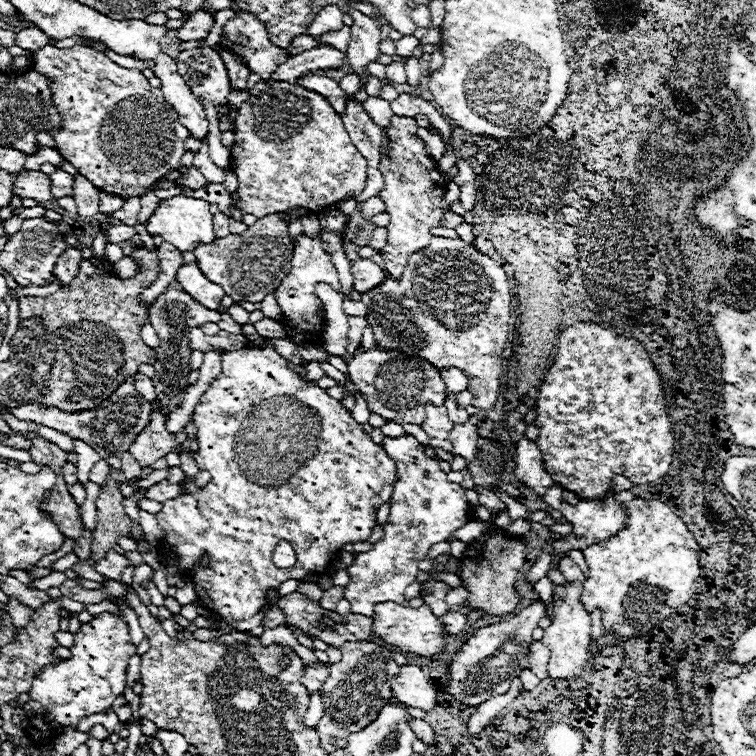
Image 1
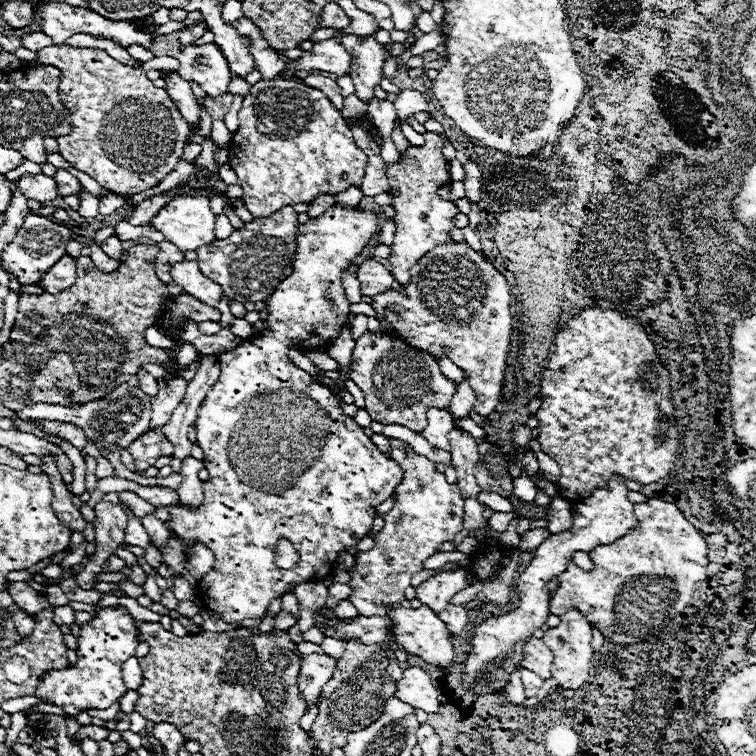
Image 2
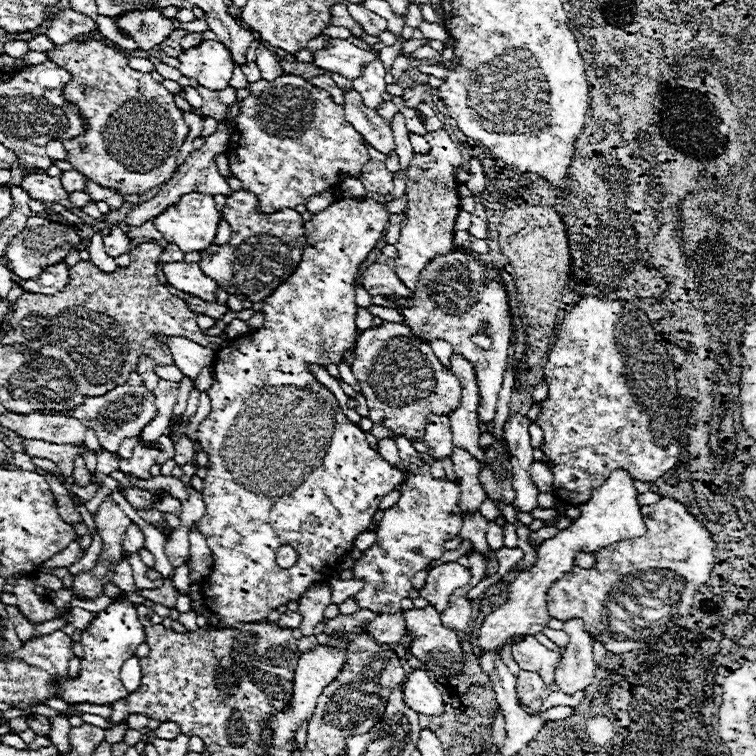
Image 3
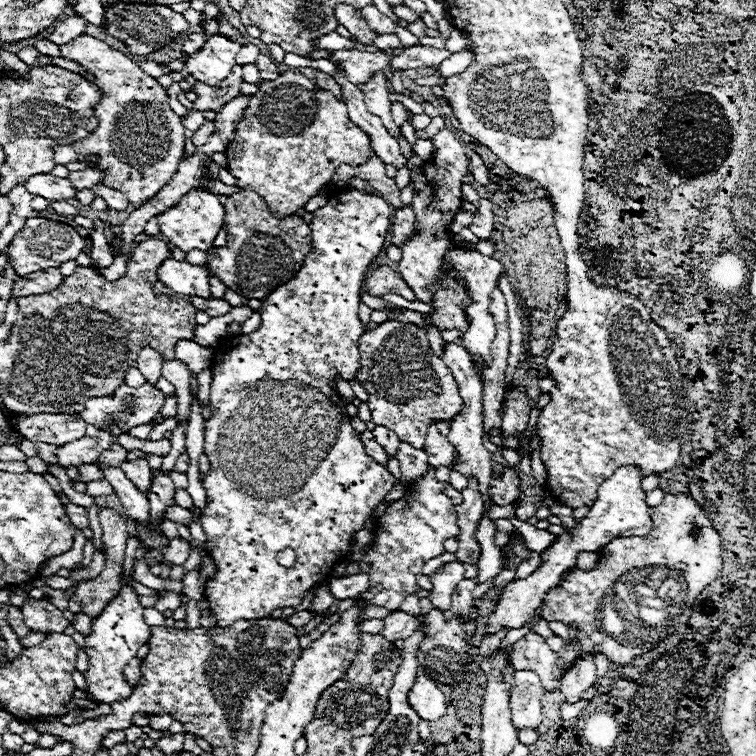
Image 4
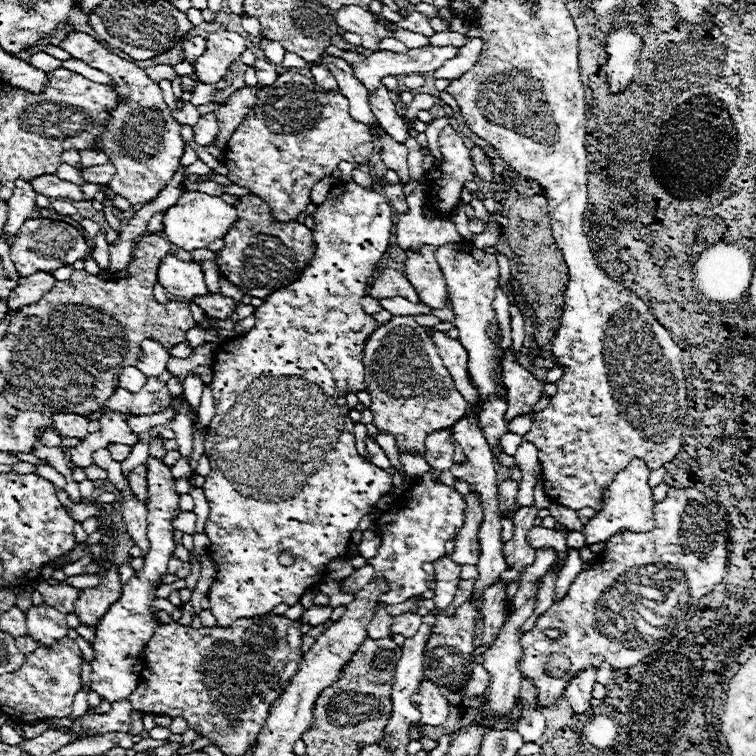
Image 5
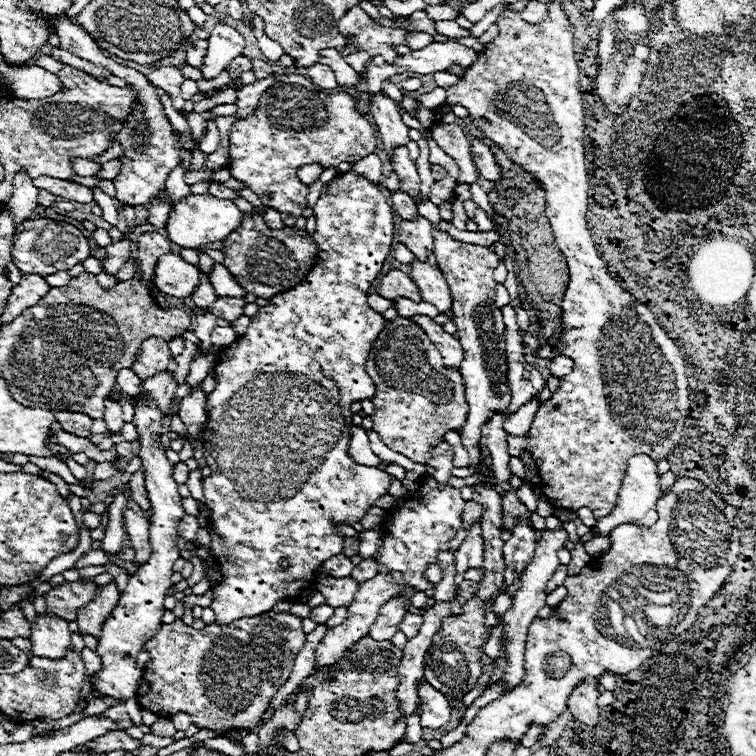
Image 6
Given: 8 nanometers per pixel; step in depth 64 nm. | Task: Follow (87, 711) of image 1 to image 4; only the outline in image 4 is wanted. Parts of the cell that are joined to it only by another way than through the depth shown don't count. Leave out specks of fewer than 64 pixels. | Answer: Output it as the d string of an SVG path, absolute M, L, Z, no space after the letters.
M122 588L120 594L102 610L102 614L92 622L92 632L84 638L86 640L86 654L90 666L86 670L86 690L76 688L72 698L88 698L100 704L112 704L118 700L126 700L132 688L124 682L122 670L124 666L136 658L136 652L142 644L150 638L150 626L144 624L142 616L144 606L138 604L138 594L132 588Z

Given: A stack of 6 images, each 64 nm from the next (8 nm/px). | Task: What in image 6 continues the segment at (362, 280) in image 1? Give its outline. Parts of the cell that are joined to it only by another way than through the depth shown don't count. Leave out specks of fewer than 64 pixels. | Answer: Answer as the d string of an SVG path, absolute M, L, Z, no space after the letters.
M388 270L380 278L376 294L382 296L382 298L386 298L386 300L394 300L398 296L404 296L404 298L410 298L412 302L422 302L418 286L410 280L410 276L406 276L400 270Z

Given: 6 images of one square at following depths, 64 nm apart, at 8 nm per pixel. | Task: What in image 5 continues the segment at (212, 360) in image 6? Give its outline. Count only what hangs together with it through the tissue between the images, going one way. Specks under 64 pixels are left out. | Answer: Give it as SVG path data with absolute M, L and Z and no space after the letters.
M190 374L188 378L186 378L186 384L184 384L184 394L186 394L186 398L188 398L188 402L190 402L190 406L198 412L198 408L200 408L200 396L202 396L202 382L200 382L200 378L196 378L194 374Z

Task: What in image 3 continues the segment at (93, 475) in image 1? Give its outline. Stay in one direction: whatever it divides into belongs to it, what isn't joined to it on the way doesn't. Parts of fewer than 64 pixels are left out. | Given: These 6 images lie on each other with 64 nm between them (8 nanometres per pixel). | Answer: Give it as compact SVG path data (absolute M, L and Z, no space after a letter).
M100 452L98 454L98 470L102 474L110 474L110 472L118 470L118 464L120 464L120 458L118 456L110 456L106 452Z

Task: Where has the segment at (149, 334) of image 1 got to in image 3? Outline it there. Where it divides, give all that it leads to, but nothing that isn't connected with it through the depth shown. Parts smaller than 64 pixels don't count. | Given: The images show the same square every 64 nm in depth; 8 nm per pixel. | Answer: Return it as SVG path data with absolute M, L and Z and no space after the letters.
M156 336L162 344L166 344L174 356L174 360L182 360L182 366L180 372L190 376L190 378L196 378L200 374L200 370L212 364L214 361L215 352L188 338L180 338L180 336Z

